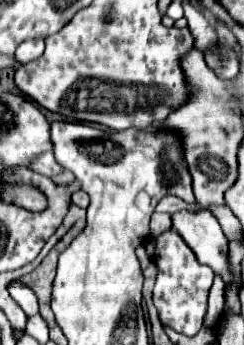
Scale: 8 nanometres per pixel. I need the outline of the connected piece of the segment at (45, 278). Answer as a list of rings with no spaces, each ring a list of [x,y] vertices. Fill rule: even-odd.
[[[75,222],[71,226],[71,230],[55,244],[55,248],[45,256],[45,260],[41,262],[39,268],[35,268],[31,274],[25,274],[21,276],[21,284],[29,286],[37,300],[39,300],[39,312],[41,316],[47,320],[47,324],[51,326],[51,320],[55,320],[53,312],[51,312],[51,306],[49,306],[49,300],[51,300],[51,284],[53,284],[53,278],[55,278],[55,268],[57,268],[57,258],[59,254],[69,246],[69,242],[83,230],[85,222]]]

